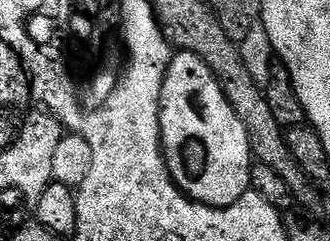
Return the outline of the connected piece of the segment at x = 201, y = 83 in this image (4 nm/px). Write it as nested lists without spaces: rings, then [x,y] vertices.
[[[178,50],[168,64],[160,96],[160,128],[168,172],[194,202],[231,206],[251,189],[248,132],[228,104],[212,68],[187,50]]]

